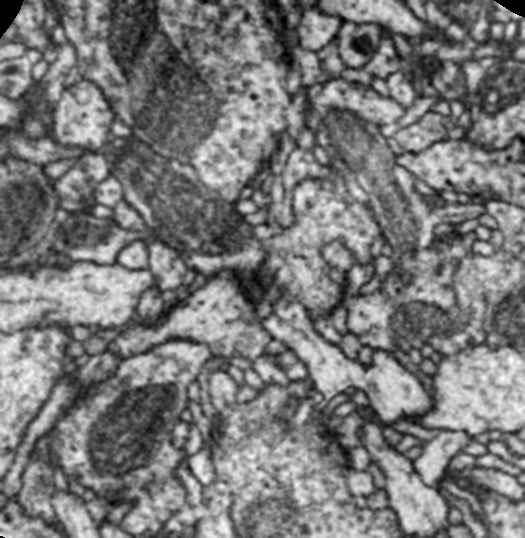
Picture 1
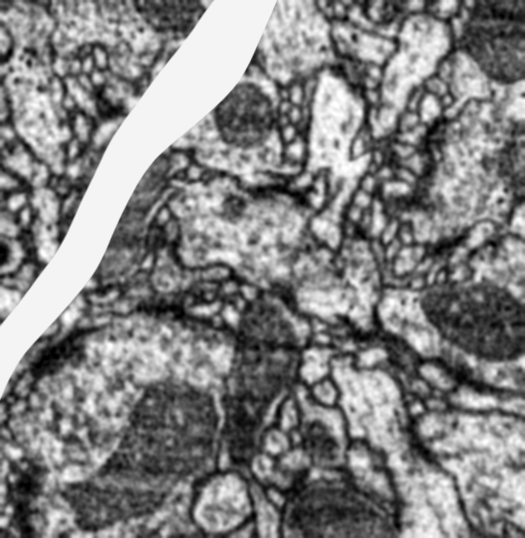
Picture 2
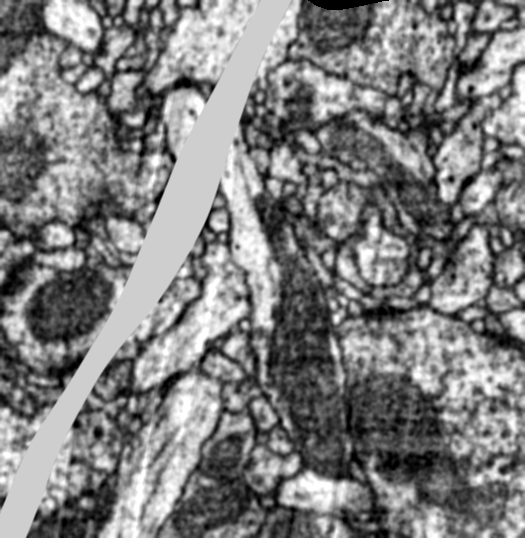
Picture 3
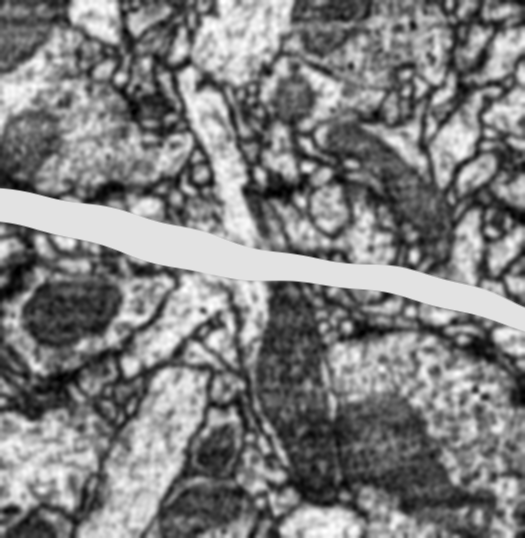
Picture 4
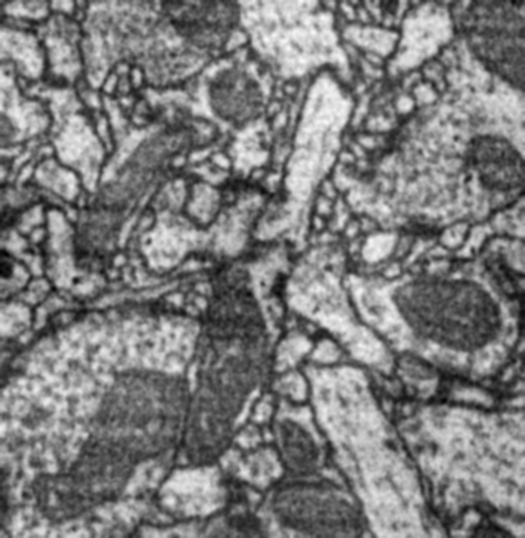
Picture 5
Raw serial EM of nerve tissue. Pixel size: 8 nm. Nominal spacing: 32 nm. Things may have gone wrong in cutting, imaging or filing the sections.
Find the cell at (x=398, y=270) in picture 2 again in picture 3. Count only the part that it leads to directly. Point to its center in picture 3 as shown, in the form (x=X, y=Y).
(x=127, y=235)

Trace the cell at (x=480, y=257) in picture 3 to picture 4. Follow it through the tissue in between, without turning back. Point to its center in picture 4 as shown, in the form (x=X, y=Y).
(x=466, y=264)

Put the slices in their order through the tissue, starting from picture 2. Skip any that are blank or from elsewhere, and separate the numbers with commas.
2, 1, 5, 4, 3

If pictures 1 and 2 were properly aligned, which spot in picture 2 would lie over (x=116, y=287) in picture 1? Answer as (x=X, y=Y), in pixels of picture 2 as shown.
(x=359, y=396)

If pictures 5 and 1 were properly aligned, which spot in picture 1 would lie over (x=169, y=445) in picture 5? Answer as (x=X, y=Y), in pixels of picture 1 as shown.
(x=133, y=118)

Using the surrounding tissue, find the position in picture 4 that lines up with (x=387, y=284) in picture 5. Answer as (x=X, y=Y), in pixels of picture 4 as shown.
(x=130, y=285)

